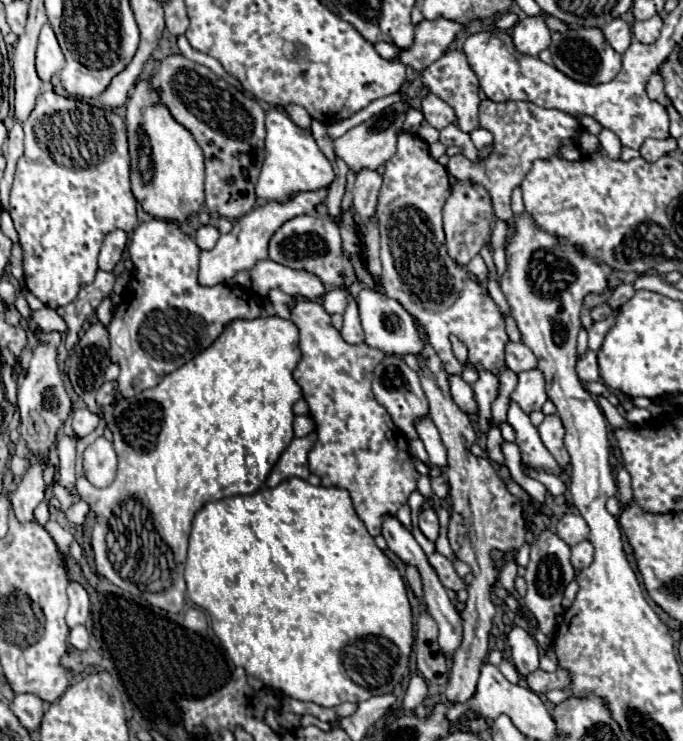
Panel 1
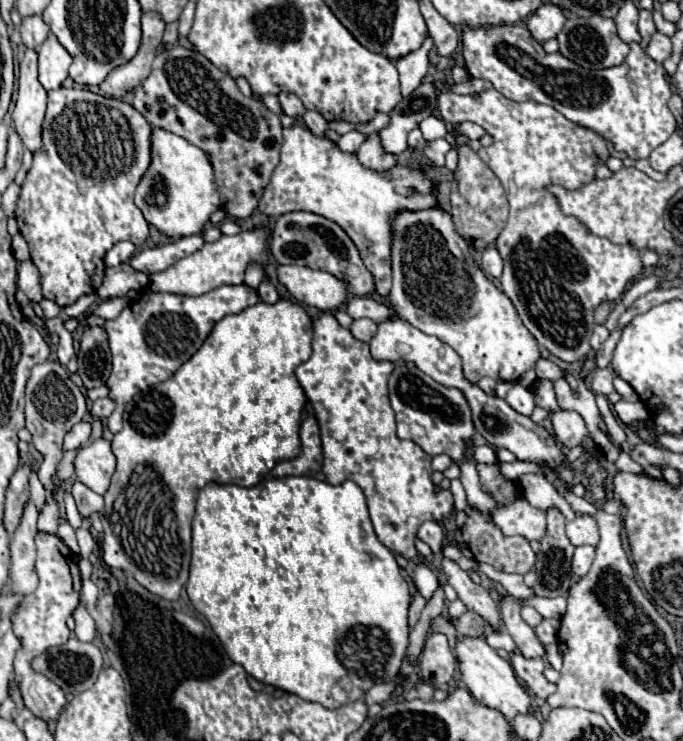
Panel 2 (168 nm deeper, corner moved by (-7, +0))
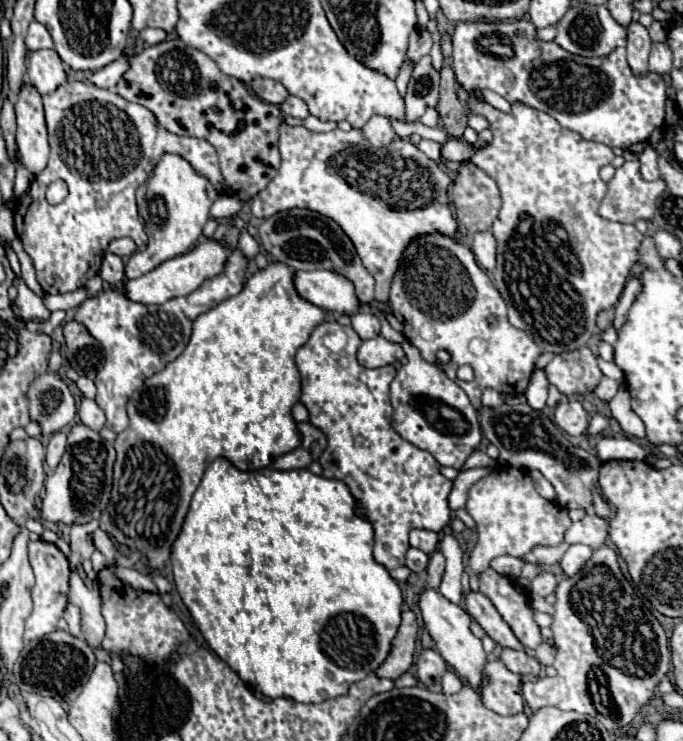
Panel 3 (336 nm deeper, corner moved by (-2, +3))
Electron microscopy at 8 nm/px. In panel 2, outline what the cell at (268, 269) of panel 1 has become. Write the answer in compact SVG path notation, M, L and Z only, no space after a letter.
M277 265L277 279L297 301L319 311L339 309L347 299L343 281L331 273L299 265Z

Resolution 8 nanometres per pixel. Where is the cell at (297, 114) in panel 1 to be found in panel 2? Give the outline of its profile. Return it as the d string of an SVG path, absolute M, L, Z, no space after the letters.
M279 93L279 101L281 101L281 107L283 111L293 117L293 119L301 119L305 115L305 107L303 103L299 101L299 97L295 97L293 93Z

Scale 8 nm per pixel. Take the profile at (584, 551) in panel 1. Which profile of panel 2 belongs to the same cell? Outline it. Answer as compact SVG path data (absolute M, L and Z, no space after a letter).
M591 545L577 547L575 555L573 555L573 565L571 565L573 573L579 575L579 577L583 577L591 569L593 559L595 559L595 547L591 547Z

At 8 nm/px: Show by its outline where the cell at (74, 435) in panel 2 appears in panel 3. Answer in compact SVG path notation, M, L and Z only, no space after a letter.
M56 432L46 446L46 464L50 466L50 470L58 466L64 450L66 450L66 432Z

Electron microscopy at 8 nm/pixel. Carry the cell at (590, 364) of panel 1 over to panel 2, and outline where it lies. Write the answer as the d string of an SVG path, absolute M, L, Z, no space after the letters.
M609 367L595 371L591 379L591 391L603 393L603 395L609 395L613 391L613 371Z

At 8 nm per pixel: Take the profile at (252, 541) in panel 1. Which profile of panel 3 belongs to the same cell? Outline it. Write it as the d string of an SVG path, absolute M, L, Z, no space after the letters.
M216 458L214 462L210 462L198 490L192 496L182 530L170 550L170 562L176 590L186 608L190 610L190 616L198 626L200 634L204 636L208 646L242 678L242 682L246 682L246 686L262 692L268 698L292 698L296 702L318 704L328 698L346 694L350 684L374 672L386 660L392 638L396 636L396 630L400 626L400 608L402 608L400 586L384 566L374 562L372 546L374 546L374 530L368 520L356 516L354 498L342 480L316 476L308 470L262 468L254 472L244 472L238 470L230 460Z

